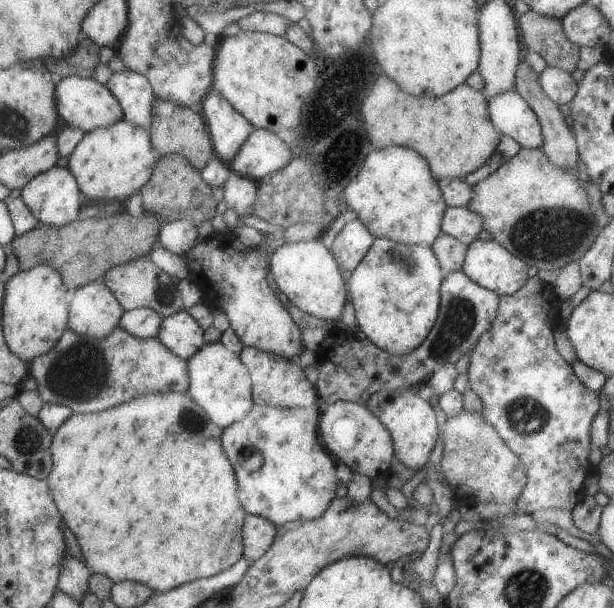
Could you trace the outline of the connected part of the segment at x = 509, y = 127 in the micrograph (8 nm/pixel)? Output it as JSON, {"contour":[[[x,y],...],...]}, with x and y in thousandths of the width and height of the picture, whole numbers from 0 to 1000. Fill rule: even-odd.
{"contour":[[[836,146],[795,164],[795,184],[805,207],[852,243],[881,243],[883,206],[875,188],[849,155]]]}

